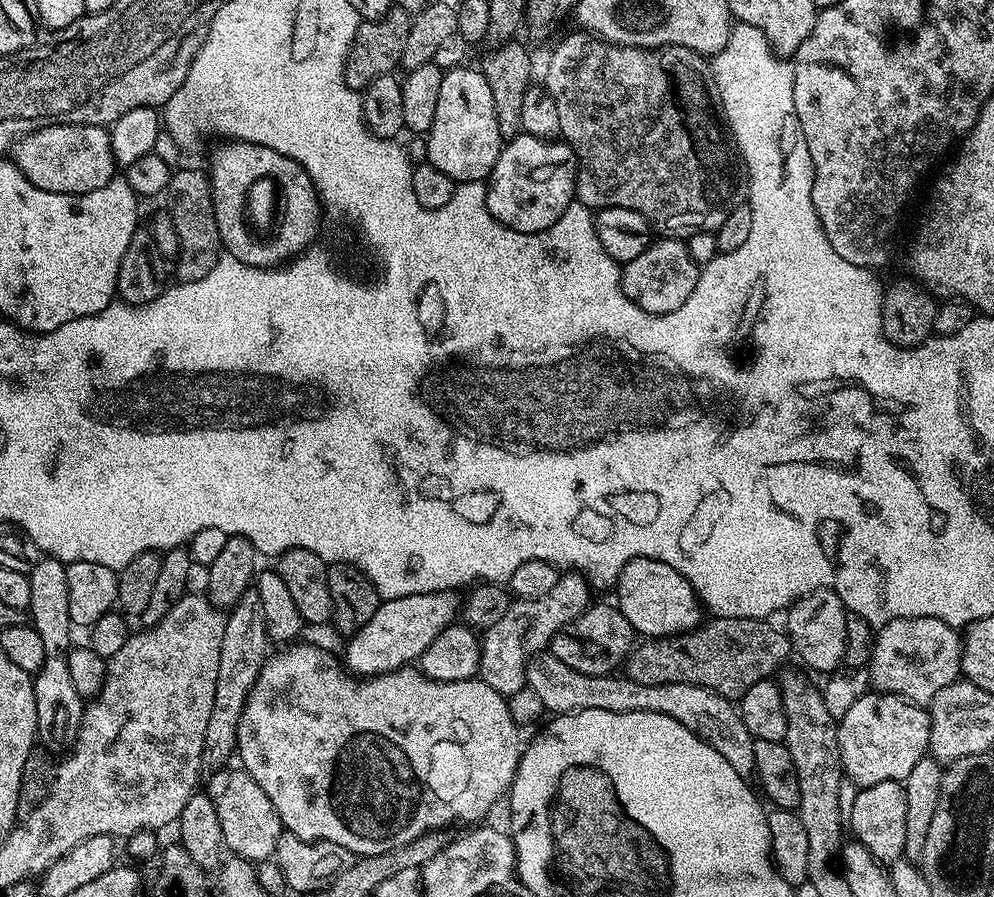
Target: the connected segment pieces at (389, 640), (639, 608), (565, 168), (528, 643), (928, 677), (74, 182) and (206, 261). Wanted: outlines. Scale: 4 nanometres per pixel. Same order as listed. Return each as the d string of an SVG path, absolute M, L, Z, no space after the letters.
M445 590L427 592L426 594L410 594L402 598L384 600L378 606L378 610L374 610L374 618L370 618L370 622L366 622L353 636L347 637L345 644L348 645L344 648L344 656L342 655L344 667L357 677L367 678L380 676L383 672L393 672L419 661L421 654L426 650L426 646L430 646L430 642L434 642L434 638L438 638L438 634L442 634L442 630L446 630L457 619L462 608L462 600L459 595L457 597L456 595L455 591Z
M633 555L623 565L620 575L615 577L615 607L630 622L633 633L644 638L676 636L679 632L690 632L701 623L702 605L700 597L690 586L690 582L674 566L648 556Z
M523 134L509 139L501 147L500 157L494 166L492 175L486 181L488 190L488 209L490 214L500 224L512 228L516 232L541 232L558 218L562 218L576 195L576 155L572 153L572 147L556 140L539 140L533 136Z
M568 570L561 575L554 590L546 590L546 594L535 598L520 598L509 603L506 614L502 614L502 618L498 618L498 622L483 633L479 679L506 698L512 698L515 692L523 693L526 688L524 668L529 658L545 651L552 643L552 635L562 625L569 624L590 607L588 587L589 581L579 571Z
M898 618L875 633L872 656L866 672L872 675L871 687L877 692L889 692L911 704L931 705L934 694L961 679L962 636L951 624L938 618Z
M55 124L50 128L40 128L29 136L22 136L14 145L16 169L34 186L47 192L65 192L78 196L81 192L93 192L106 186L117 175L116 156L112 153L112 140L107 127L99 128L89 124Z
M183 168L173 171L166 193L166 199L168 199L166 214L174 222L174 230L178 230L180 243L178 263L180 265L176 268L175 279L181 284L198 282L206 278L206 274L214 270L214 266L220 261L222 255L220 231L212 201L211 179L205 173L203 176L196 168Z

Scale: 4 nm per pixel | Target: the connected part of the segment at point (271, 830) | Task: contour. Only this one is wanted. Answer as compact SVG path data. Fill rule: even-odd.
M237 770L230 773L220 790L215 792L213 800L222 825L224 844L229 853L254 864L269 859L275 853L284 827L270 798L250 778L248 772Z

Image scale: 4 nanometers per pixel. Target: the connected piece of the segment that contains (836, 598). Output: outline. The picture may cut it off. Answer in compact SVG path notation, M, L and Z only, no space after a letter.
M820 588L817 592L807 592L800 597L786 612L786 631L795 655L800 655L816 672L835 673L841 667L847 647L845 640L848 613L844 597L831 588Z

